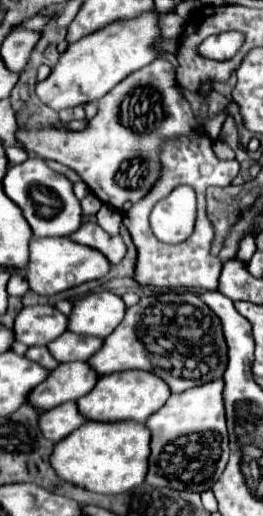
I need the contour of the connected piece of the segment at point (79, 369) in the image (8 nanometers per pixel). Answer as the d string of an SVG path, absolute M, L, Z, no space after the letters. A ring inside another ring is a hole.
M62 363L30 391L28 403L34 409L44 411L66 401L78 401L96 385L96 381L98 375L90 369L88 363Z

